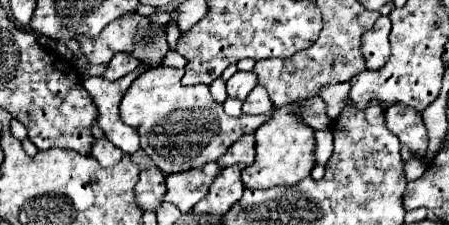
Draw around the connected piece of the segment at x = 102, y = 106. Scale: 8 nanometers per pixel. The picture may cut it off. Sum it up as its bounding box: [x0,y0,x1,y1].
[83,63,145,153]

